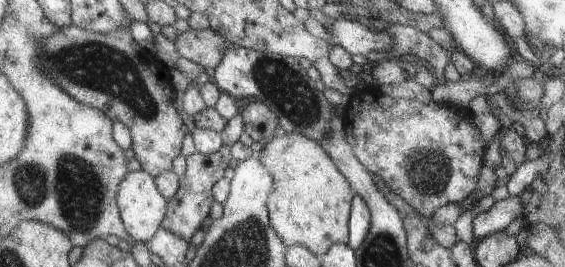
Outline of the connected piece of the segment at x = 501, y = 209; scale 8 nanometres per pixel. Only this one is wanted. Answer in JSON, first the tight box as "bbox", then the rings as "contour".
{"bbox":[473,194,524,239],"contour":[[[510,194],[508,199],[499,200],[488,211],[479,213],[473,219],[473,237],[482,239],[492,235],[492,232],[505,231],[505,229],[518,217],[522,218],[524,207],[522,207],[521,196]]]}

